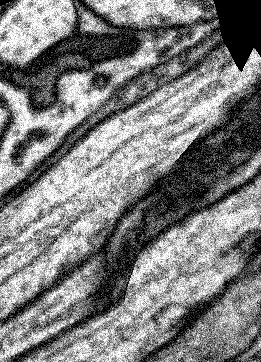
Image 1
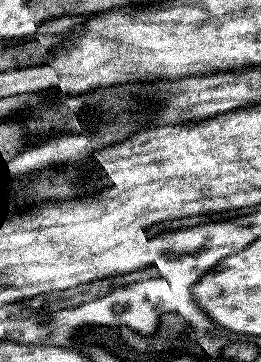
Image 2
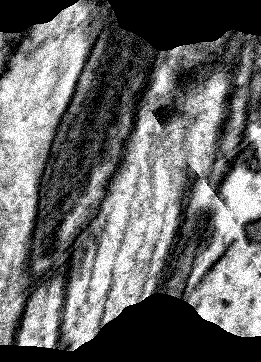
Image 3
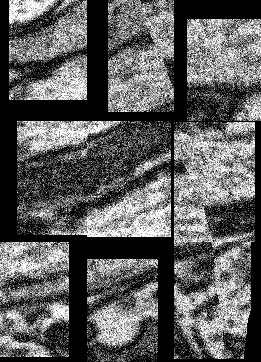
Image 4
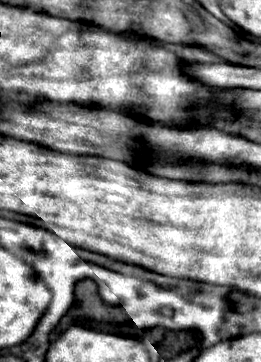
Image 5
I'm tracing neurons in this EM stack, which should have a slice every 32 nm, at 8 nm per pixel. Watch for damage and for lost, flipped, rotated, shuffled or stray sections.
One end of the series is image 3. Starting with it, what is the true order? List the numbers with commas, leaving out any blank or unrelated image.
3, 4, 1, 2, 5

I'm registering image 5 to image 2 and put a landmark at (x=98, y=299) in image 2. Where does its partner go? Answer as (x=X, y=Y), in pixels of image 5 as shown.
(x=188, y=300)

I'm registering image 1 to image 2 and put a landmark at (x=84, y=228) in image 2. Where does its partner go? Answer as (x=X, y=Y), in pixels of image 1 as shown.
(x=168, y=150)

